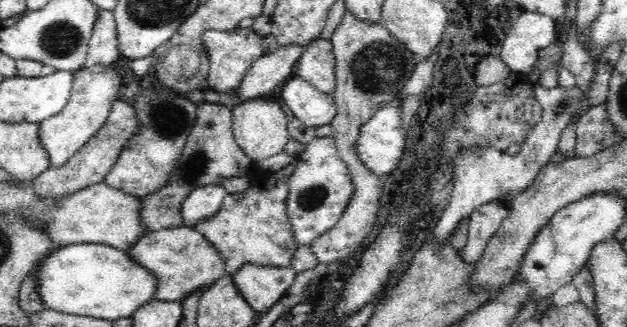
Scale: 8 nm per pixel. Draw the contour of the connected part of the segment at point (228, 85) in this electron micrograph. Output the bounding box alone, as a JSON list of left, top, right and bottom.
[201,26,264,93]

